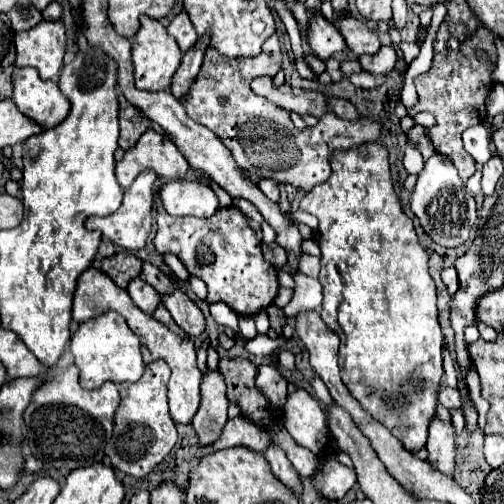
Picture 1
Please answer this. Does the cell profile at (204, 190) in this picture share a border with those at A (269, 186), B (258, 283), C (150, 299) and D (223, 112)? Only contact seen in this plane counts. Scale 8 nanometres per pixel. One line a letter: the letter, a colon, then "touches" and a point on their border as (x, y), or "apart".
A: apart
B: touches (182, 216)
C: apart
D: apart

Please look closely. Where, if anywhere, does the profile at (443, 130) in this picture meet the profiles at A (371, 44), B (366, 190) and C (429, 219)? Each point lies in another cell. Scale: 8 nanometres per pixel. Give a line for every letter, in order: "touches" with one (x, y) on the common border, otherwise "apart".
A: apart
B: apart
C: touches (452, 164)

